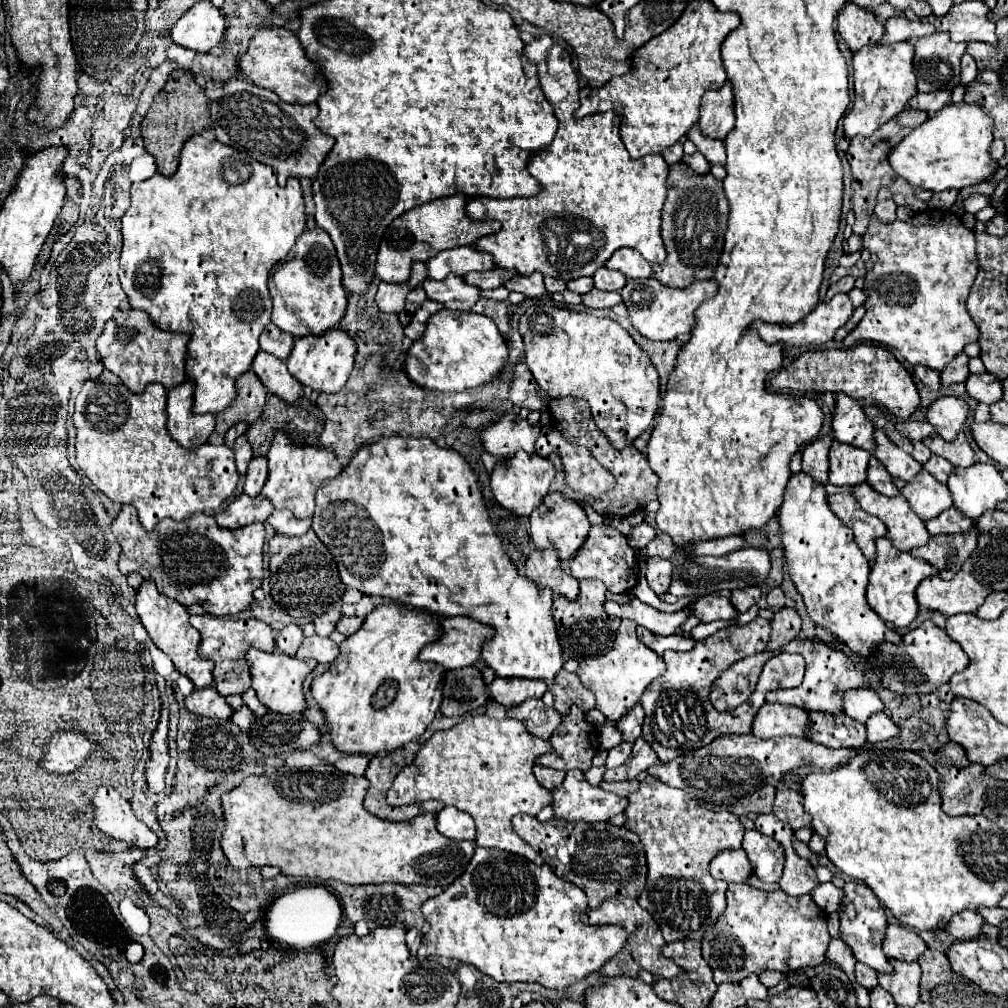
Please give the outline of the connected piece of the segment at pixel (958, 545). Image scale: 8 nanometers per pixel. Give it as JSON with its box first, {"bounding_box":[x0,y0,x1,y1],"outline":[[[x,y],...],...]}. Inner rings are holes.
{"bounding_box":[911,528,977,580],"outline":[[[973,528],[965,538],[955,538],[955,536],[931,536],[925,546],[913,548],[911,554],[915,558],[927,560],[939,570],[939,576],[943,580],[951,580],[963,562],[969,558],[969,554],[977,548],[977,530]]]}

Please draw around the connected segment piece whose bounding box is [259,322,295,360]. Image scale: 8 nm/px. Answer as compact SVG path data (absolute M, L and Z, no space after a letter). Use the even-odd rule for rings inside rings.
M271 322L265 328L265 332L261 334L259 342L261 342L261 350L265 350L265 352L269 352L269 354L273 354L273 356L277 356L281 360L287 360L291 350L293 350L295 338L287 336L285 332L279 332L279 328Z

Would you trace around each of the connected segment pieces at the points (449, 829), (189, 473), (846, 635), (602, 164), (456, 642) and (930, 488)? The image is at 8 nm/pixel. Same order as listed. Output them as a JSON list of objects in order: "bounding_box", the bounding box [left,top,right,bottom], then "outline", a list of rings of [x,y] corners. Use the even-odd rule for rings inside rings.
[{"bounding_box":[437,806,475,840],"outline":[[[445,806],[437,812],[437,828],[443,836],[451,840],[473,840],[475,838],[475,824],[467,812],[457,810],[455,806]]]},{"bounding_box":[47,356,239,532],"outline":[[[97,356],[55,360],[55,384],[47,384],[55,394],[55,410],[75,410],[77,464],[85,476],[109,500],[135,506],[147,532],[153,532],[165,518],[187,520],[195,512],[215,512],[239,480],[233,450],[225,444],[203,444],[197,450],[177,446],[165,428],[167,390],[161,384],[149,384],[143,394],[135,396],[115,374],[103,369]],[[87,368],[89,379],[97,382],[85,382]]]},{"bounding_box":[779,474,903,668],"outline":[[[797,474],[791,476],[787,488],[785,488],[785,500],[783,506],[779,510],[779,524],[781,524],[781,534],[783,534],[783,550],[785,550],[785,558],[787,558],[787,566],[789,566],[789,574],[795,582],[795,588],[799,590],[799,594],[805,600],[805,608],[809,618],[825,628],[827,632],[831,632],[833,636],[839,636],[839,640],[843,640],[843,644],[851,650],[851,654],[861,656],[861,660],[871,668],[871,662],[877,662],[873,658],[873,654],[879,650],[879,646],[887,640],[891,644],[901,644],[903,638],[887,628],[883,620],[879,620],[879,616],[875,616],[875,612],[871,612],[871,608],[867,608],[867,600],[865,600],[865,590],[869,584],[869,562],[863,556],[861,548],[855,544],[853,540],[853,532],[829,510],[827,506],[827,492],[825,486],[819,484],[817,480],[811,480],[807,474]]]},{"bounding_box":[467,36,669,282],"outline":[[[537,36],[531,44],[525,46],[525,56],[537,64],[537,74],[547,102],[553,106],[559,120],[559,130],[553,142],[537,152],[527,164],[527,170],[537,178],[543,190],[533,198],[471,198],[467,202],[467,214],[473,220],[499,220],[501,230],[489,236],[483,236],[475,248],[491,252],[499,268],[517,270],[523,276],[533,274],[535,270],[543,276],[561,278],[565,282],[593,276],[595,270],[605,266],[615,250],[627,246],[637,250],[647,262],[663,264],[667,258],[663,238],[661,238],[661,210],[667,200],[667,176],[669,164],[661,154],[647,154],[639,160],[633,160],[619,134],[619,118],[613,112],[599,116],[577,118],[575,110],[579,108],[579,74],[573,68],[569,52],[559,46],[551,36]]]},{"bounding_box":[421,618,495,670],"outline":[[[445,618],[443,636],[421,652],[421,660],[439,662],[445,670],[473,666],[481,658],[481,648],[495,636],[495,628],[467,618]]]},{"bounding_box":[895,470,953,522],"outline":[[[927,470],[911,482],[895,478],[895,484],[911,504],[913,512],[919,514],[919,518],[923,518],[925,522],[953,506],[953,498],[947,484],[939,484]]]}]

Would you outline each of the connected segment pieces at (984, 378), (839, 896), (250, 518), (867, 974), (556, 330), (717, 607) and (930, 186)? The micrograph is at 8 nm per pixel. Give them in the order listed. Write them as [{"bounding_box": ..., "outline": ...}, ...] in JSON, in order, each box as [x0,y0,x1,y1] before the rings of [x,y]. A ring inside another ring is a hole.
[{"bounding_box":[965,372,1001,404],"outline":[[[989,372],[981,374],[981,376],[975,376],[971,374],[965,382],[967,386],[967,392],[971,398],[975,398],[977,402],[983,402],[983,404],[993,404],[993,402],[999,402],[1001,400],[1001,382],[999,378],[991,376]]]},{"bounding_box":[811,882,843,914],"outline":[[[831,882],[819,884],[819,888],[815,888],[815,894],[811,894],[811,898],[813,898],[815,904],[819,904],[819,908],[823,908],[823,912],[827,912],[827,914],[839,912],[839,908],[843,906],[843,890],[837,888],[837,886],[831,884]]]},{"bounding_box":[215,494,273,530],"outline":[[[241,494],[229,504],[225,512],[217,512],[215,520],[221,528],[233,530],[233,528],[241,528],[253,522],[265,522],[271,512],[273,512],[273,506],[263,496],[251,498],[247,494]]]},{"bounding_box":[855,962,877,988],"outline":[[[861,962],[855,964],[855,978],[857,978],[857,982],[859,982],[861,986],[865,986],[865,988],[877,986],[877,972],[871,970],[869,966],[861,964]]]},{"bounding_box":[519,304,659,450],"outline":[[[551,304],[531,306],[519,320],[519,332],[525,342],[525,362],[537,380],[539,388],[549,398],[585,398],[591,406],[593,420],[599,430],[609,438],[613,448],[623,450],[633,444],[647,428],[651,428],[655,412],[659,408],[659,376],[651,364],[647,352],[621,328],[615,320],[597,318],[585,312],[569,312]]]},{"bounding_box":[691,596,739,622],"outline":[[[703,596],[695,604],[691,604],[693,616],[697,616],[701,622],[713,622],[713,620],[733,620],[739,616],[739,612],[733,608],[733,604],[727,598],[721,596]]]},{"bounding_box":[889,104,999,192],"outline":[[[947,104],[935,112],[923,126],[915,128],[905,136],[891,152],[889,162],[893,170],[905,178],[913,188],[925,188],[931,192],[943,190],[961,190],[967,186],[977,186],[991,180],[999,162],[989,154],[993,142],[993,120],[973,104]]]}]

